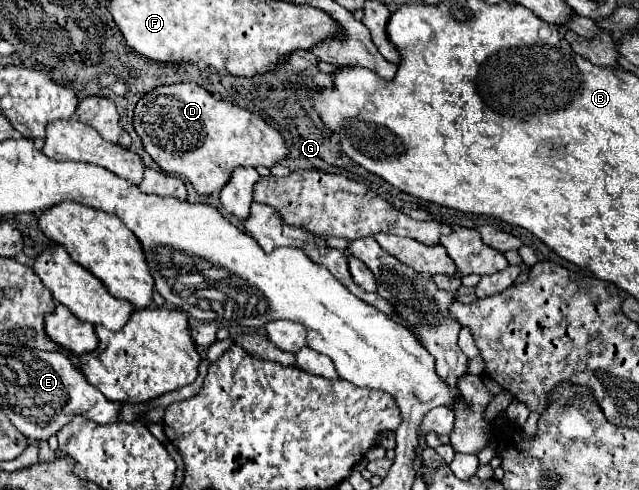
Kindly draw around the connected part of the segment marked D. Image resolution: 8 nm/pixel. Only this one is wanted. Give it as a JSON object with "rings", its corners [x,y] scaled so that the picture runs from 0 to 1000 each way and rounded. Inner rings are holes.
{"rings":[[[274,169],[274,173],[252,173],[236,182],[214,206],[208,251],[236,324],[258,353],[296,365],[311,398],[343,394],[346,382],[358,369],[362,349],[368,341],[377,337],[424,341],[449,320],[449,296],[430,259],[415,251],[402,231],[393,231],[365,210],[330,198],[330,190],[308,169]]]}

